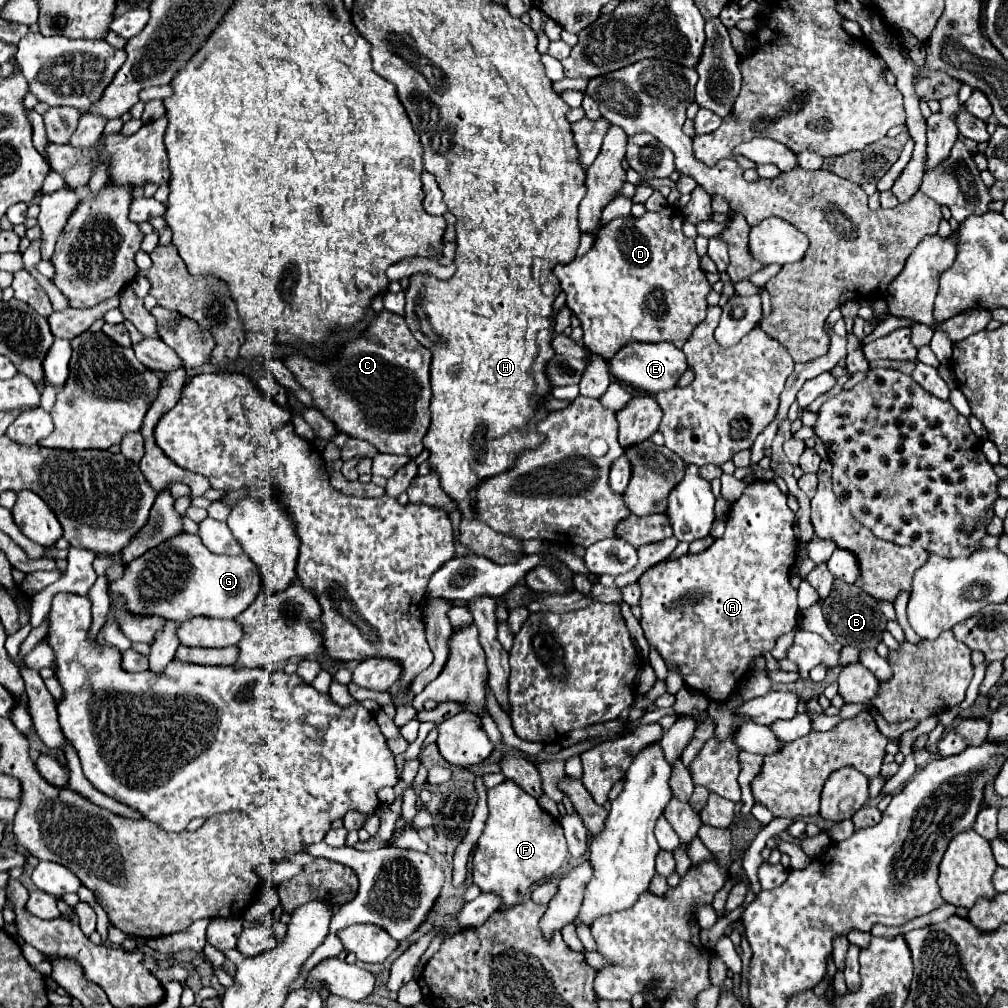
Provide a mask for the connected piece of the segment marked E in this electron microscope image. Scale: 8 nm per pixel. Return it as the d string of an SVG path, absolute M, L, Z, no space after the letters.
M635 342L635 344L627 344L609 362L609 372L615 374L621 382L625 382L633 388L639 388L639 390L647 390L651 394L675 388L677 378L685 370L687 370L685 354L679 348L675 348L671 342L659 342L659 344L639 344L639 342Z

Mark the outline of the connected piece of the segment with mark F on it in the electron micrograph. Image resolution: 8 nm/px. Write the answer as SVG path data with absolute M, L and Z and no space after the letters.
M505 780L503 784L489 788L489 818L479 842L473 850L473 882L481 892L495 892L505 906L515 906L523 902L529 888L537 882L551 878L567 858L567 844L561 824L547 814L533 796L527 796L515 782Z

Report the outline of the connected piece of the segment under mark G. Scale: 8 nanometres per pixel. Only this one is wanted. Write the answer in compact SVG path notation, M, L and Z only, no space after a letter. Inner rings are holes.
M179 534L141 558L125 566L123 578L109 582L109 598L123 598L123 606L131 614L139 616L161 616L165 620L175 620L177 624L191 620L195 616L207 618L235 618L257 598L261 590L261 576L247 554L225 556L211 554L199 536ZM169 592L167 598L157 598L155 594Z

